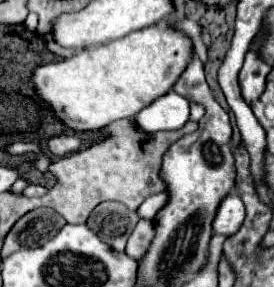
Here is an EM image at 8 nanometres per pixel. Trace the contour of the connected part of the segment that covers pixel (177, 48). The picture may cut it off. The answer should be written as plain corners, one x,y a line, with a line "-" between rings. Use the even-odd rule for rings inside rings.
164,25
132,31
106,45
84,49
68,59
42,65
34,71
38,97
74,131
94,131
112,121
134,117
140,109
170,91
188,67
194,53
192,39

